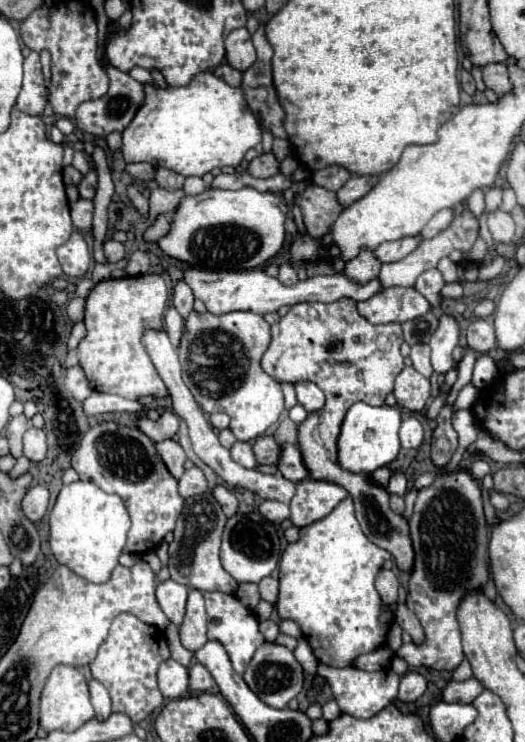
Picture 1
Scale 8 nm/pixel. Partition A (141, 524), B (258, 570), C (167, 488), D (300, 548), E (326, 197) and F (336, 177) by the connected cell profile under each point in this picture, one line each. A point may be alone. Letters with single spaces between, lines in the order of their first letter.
A C
B
D
E
F

